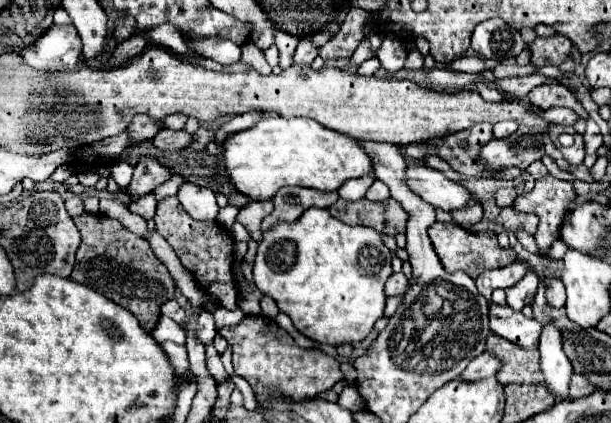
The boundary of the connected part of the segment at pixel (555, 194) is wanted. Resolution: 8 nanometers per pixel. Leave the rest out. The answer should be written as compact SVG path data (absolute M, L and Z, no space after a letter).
M543 177L535 183L531 193L523 193L515 199L513 209L517 213L539 215L539 229L535 241L543 255L555 239L559 239L559 223L567 215L567 205L575 199L575 189L571 183L559 181L555 177Z

